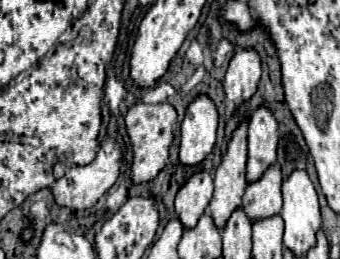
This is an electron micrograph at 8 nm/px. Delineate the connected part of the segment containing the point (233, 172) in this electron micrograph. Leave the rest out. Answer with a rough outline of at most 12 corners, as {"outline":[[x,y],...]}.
{"outline":[[247,124],[215,170],[209,212],[223,228],[247,186]]}

